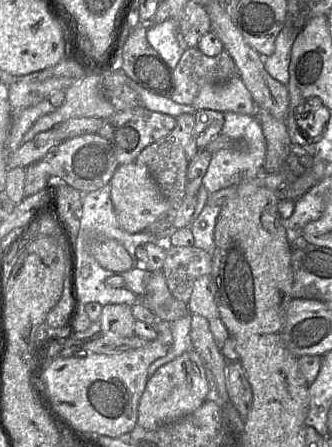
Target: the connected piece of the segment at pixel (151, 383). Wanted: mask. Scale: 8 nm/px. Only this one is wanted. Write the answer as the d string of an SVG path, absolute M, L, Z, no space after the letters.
M195 350L186 351L159 367L148 378L138 404L136 424L151 431L176 422L198 409L207 399L208 392L203 360Z

